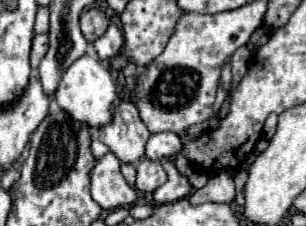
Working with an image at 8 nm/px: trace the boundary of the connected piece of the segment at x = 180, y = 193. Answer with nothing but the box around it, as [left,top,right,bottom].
[153,163,191,205]

